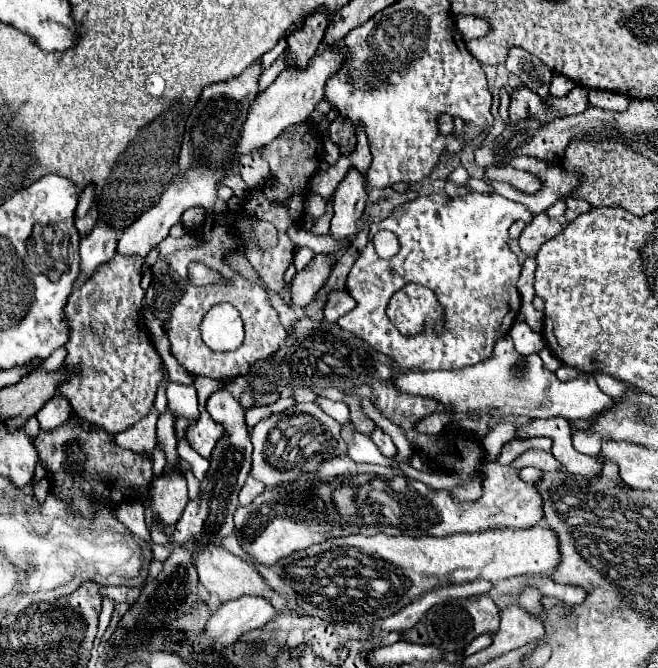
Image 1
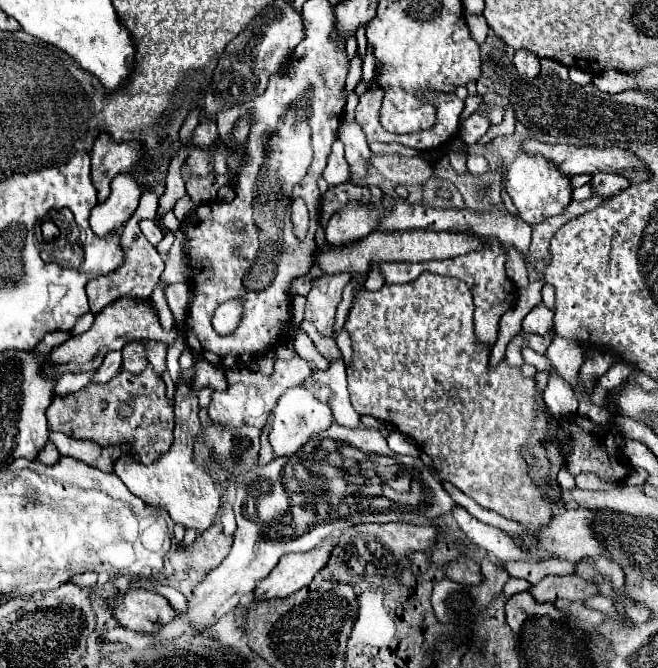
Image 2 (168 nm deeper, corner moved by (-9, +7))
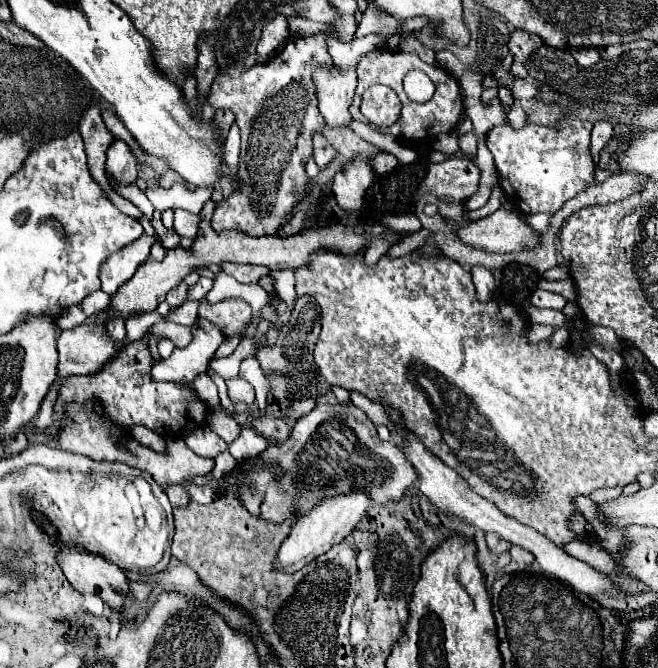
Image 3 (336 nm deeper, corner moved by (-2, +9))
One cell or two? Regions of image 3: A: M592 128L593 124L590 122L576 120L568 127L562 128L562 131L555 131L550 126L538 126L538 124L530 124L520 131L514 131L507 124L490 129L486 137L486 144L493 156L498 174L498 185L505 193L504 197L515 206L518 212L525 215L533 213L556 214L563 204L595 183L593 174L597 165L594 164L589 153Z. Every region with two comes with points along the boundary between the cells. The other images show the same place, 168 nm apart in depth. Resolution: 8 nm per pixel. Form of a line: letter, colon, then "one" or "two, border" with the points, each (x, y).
A: one

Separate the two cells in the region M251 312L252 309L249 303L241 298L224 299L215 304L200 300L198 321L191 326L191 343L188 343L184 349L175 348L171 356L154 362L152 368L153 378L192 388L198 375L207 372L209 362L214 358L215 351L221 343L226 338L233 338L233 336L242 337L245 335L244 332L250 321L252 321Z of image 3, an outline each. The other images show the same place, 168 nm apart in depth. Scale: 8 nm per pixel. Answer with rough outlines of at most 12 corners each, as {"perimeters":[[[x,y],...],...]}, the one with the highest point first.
{"perimeters":[[[241,298],[200,300],[198,318],[226,338],[245,335],[252,321]],[[210,320],[154,362],[154,379],[192,388],[226,337]]]}

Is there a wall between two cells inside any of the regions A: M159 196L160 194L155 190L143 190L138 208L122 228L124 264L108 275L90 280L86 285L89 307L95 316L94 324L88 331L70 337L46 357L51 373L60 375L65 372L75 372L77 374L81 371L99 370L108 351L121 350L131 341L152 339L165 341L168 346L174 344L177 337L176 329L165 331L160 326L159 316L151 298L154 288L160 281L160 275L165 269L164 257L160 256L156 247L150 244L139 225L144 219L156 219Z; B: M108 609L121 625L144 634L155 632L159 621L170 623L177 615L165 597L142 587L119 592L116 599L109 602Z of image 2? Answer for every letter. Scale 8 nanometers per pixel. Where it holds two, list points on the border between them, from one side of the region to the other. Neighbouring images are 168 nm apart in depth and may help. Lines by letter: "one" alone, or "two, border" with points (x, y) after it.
A: two, border (150, 296), (137, 297), (128, 294), (120, 296), (105, 305), (94, 315)
B: one

